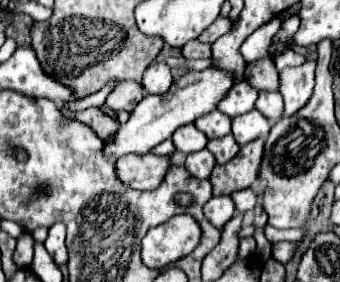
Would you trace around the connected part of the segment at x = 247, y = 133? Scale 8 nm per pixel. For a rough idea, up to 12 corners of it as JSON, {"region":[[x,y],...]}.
{"region":[[257,110],[233,118],[233,136],[241,146],[267,138],[269,122]]}

